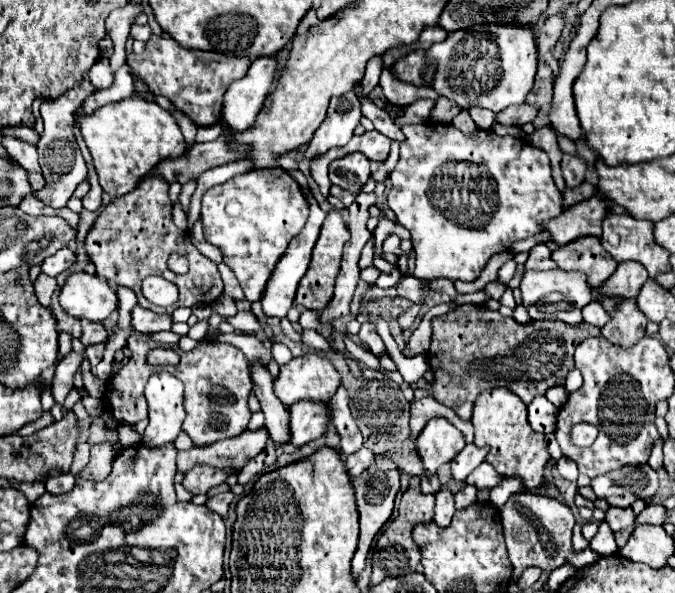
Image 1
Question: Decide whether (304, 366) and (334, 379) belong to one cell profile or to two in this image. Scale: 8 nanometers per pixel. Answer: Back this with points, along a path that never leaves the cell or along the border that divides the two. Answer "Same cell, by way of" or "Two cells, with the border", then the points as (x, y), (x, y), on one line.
Same cell, by way of (321, 372)

